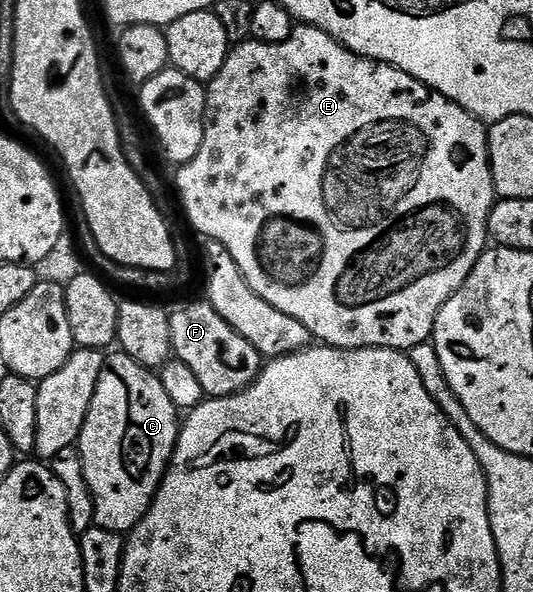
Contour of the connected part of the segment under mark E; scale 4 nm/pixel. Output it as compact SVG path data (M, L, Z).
M300 25L291 38L281 44L265 44L254 40L238 43L228 53L227 63L221 68L221 72L217 72L217 76L206 87L206 91L207 121L203 128L201 148L197 152L197 156L193 156L191 162L182 163L176 169L179 171L175 174L175 186L179 189L179 198L183 201L183 210L187 213L192 228L197 233L204 234L204 239L219 242L225 248L229 248L229 256L233 256L237 268L241 268L249 288L253 288L253 292L257 292L257 296L261 296L261 300L273 304L273 308L277 308L277 312L285 312L285 316L293 316L293 320L305 324L305 328L309 328L311 337L316 343L324 346L335 346L339 350L385 348L386 350L410 352L417 344L428 341L435 333L435 321L441 312L441 308L457 293L461 284L465 284L469 272L473 272L477 260L489 246L487 221L489 220L489 212L497 201L497 195L491 175L489 152L487 151L488 127L483 121L480 118L474 118L469 112L465 112L465 108L461 108L453 100L441 96L435 90L430 90L421 80L409 76L409 72L401 72L396 66L390 66L384 62L375 62L371 58L355 54L337 40L333 40L333 36L329 36L323 30L318 30L315 26Z

